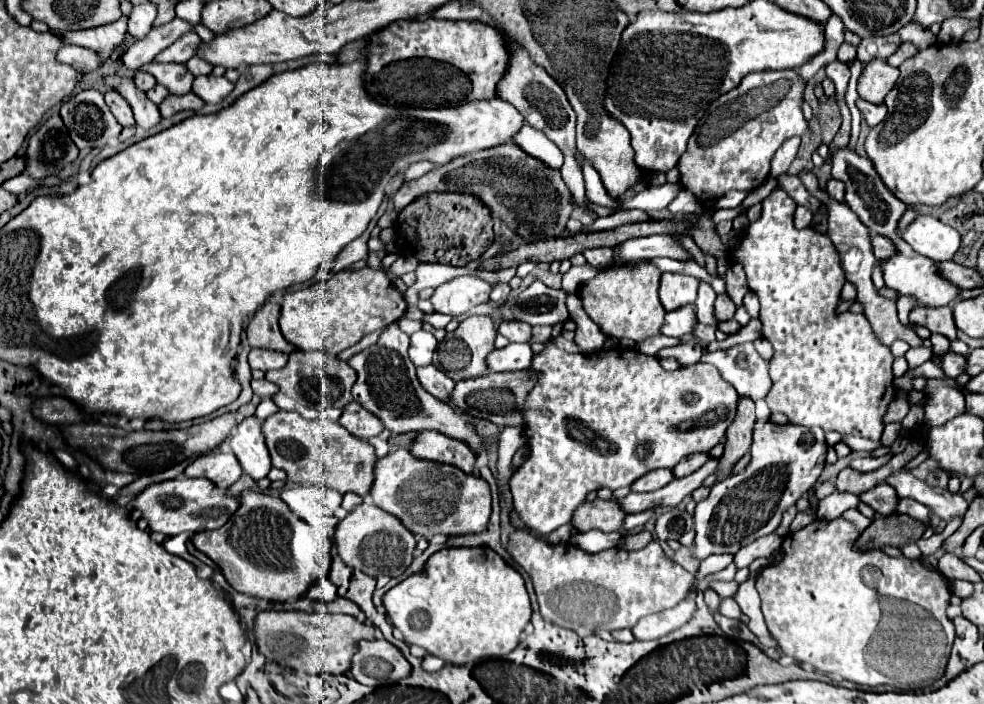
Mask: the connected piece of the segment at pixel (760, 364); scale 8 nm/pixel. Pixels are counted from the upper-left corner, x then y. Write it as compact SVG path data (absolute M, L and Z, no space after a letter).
M751 342L733 346L729 350L705 354L701 360L717 366L721 378L727 380L731 386L735 386L735 390L741 396L759 400L765 398L765 394L771 388L767 362L759 356L759 352Z

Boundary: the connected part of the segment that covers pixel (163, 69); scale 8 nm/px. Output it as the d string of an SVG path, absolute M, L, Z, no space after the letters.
M145 64L141 70L153 74L159 84L167 86L171 94L187 94L191 92L193 74L187 70L185 64L169 64L169 66L157 66L157 64Z

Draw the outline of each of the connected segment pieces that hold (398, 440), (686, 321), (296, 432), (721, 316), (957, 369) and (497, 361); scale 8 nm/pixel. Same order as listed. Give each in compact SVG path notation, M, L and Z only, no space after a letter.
M410 432L407 434L401 434L397 436L394 440L389 438L390 452L393 452L399 448L405 448L409 450L417 435L417 432Z
M689 304L689 306L681 306L677 310L671 310L667 312L665 316L665 326L661 328L665 336L687 336L691 334L697 326L699 320L697 320L697 310L695 310L695 304Z
M281 410L263 422L263 434L273 466L285 470L291 482L329 486L341 494L369 494L369 486L373 484L373 462L377 460L375 450L369 442L349 434L339 422L327 418L309 420L301 418L297 410Z
M719 294L717 296L717 300L715 300L715 318L719 322L731 320L733 314L735 314L735 310L737 310L737 306L733 304L733 300L727 294Z
M947 352L943 356L943 372L949 376L949 378L957 378L959 374L965 372L965 366L967 366L967 358L961 356L961 354L955 354L955 352Z
M509 344L501 350L493 350L489 354L489 370L491 372L509 372L523 370L533 364L533 350L529 344Z

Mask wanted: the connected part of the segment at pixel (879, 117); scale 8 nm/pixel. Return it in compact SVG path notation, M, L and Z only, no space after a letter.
M859 98L859 100L857 100L857 108L861 110L861 114L863 114L863 118L865 118L865 122L867 122L869 126L877 126L877 124L883 122L885 116L887 116L885 104L871 104L871 102Z

